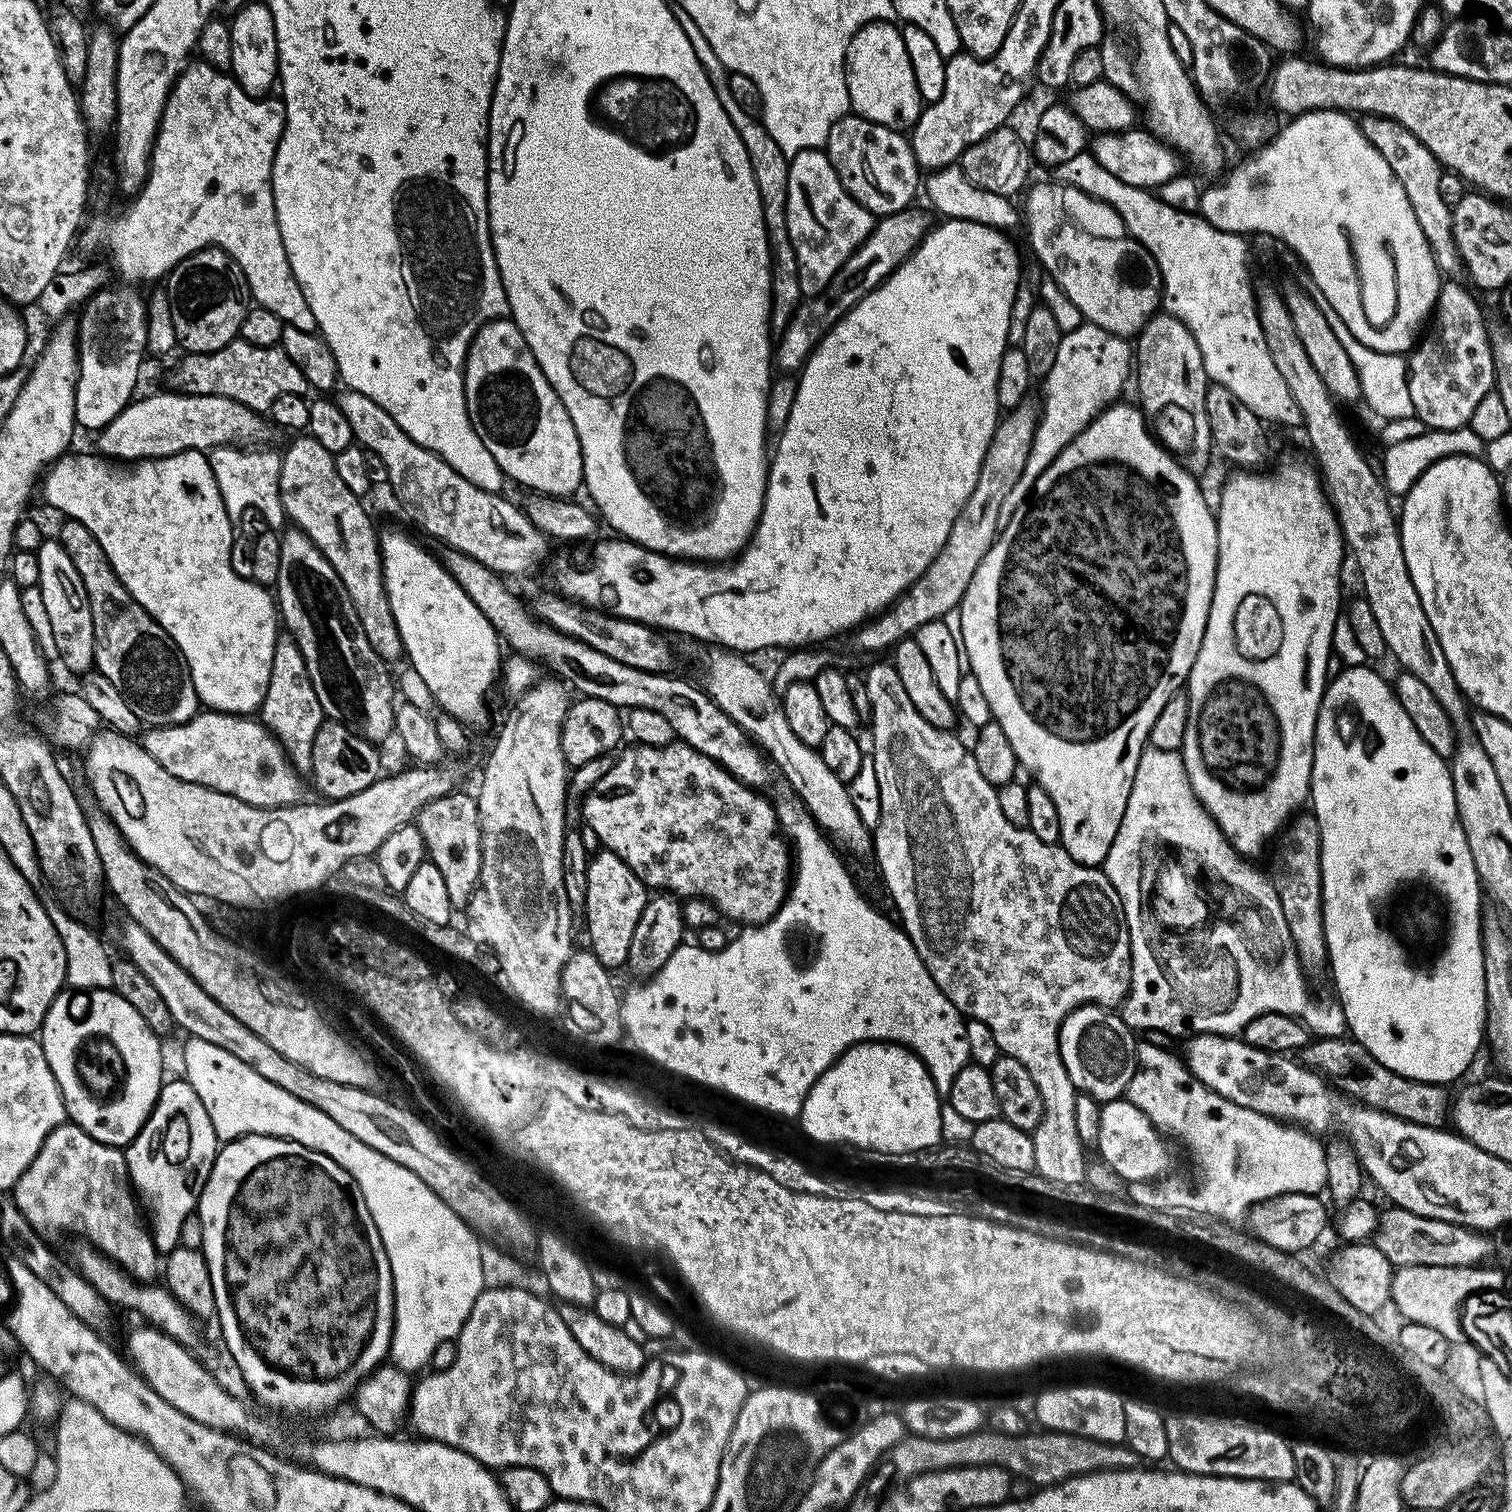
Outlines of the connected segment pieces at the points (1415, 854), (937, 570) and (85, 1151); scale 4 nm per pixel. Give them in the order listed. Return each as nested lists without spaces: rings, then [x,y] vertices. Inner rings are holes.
[[[1348,666],[1329,679],[1325,689],[1324,697],[1320,703],[1320,713],[1316,719],[1316,745],[1314,746],[1314,766],[1312,767],[1312,790],[1310,793],[1310,808],[1314,813],[1318,826],[1320,827],[1320,845],[1322,846],[1322,902],[1324,903],[1324,937],[1326,938],[1326,946],[1328,947],[1328,968],[1332,972],[1332,980],[1336,983],[1336,992],[1340,995],[1339,1007],[1342,1009],[1342,1019],[1346,1025],[1347,1031],[1350,1033],[1351,1039],[1357,1040],[1359,1044],[1366,1050],[1370,1050],[1370,1054],[1374,1054],[1374,1058],[1378,1058],[1378,1062],[1382,1062],[1382,1066],[1386,1066],[1390,1070],[1394,1070],[1398,1074],[1402,1074],[1411,1080],[1421,1080],[1422,1082],[1430,1082],[1431,1084],[1442,1084],[1445,1086],[1451,1085],[1451,1080],[1456,1080],[1468,1067],[1472,1064],[1472,1059],[1476,1056],[1476,1051],[1479,1050],[1480,1044],[1486,1040],[1486,1017],[1488,1014],[1488,1003],[1486,1002],[1486,974],[1484,973],[1484,944],[1480,940],[1480,930],[1482,927],[1482,911],[1480,912],[1480,894],[1481,889],[1478,887],[1476,879],[1476,863],[1474,858],[1468,852],[1468,843],[1466,842],[1466,834],[1464,827],[1460,825],[1458,818],[1458,810],[1456,809],[1456,795],[1454,794],[1454,786],[1452,785],[1452,774],[1449,765],[1446,763],[1445,757],[1439,756],[1430,745],[1422,738],[1422,734],[1418,734],[1418,730],[1414,726],[1414,722],[1410,722],[1410,714],[1406,714],[1406,710],[1402,710],[1402,706],[1398,702],[1393,685],[1388,684],[1369,666]]]
[[[1023,402],[1017,408],[1005,411],[1002,419],[997,423],[990,446],[986,450],[986,458],[978,470],[978,482],[974,482],[974,494],[970,494],[970,498],[966,498],[966,506],[962,506],[962,510],[950,530],[950,538],[946,538],[946,546],[942,546],[936,560],[930,562],[928,569],[908,587],[907,592],[895,604],[891,605],[890,610],[881,612],[871,622],[861,624],[851,633],[850,639],[862,651],[880,652],[883,648],[895,649],[901,640],[909,639],[926,623],[943,620],[948,616],[947,612],[955,613],[959,609],[960,599],[964,597],[970,586],[970,578],[974,578],[974,570],[978,570],[978,566],[982,566],[982,558],[986,558],[990,546],[994,546],[996,537],[1000,534],[1002,502],[1006,502],[1010,490],[1014,490],[1018,486],[1018,478],[1022,478],[1022,470],[1026,470],[1026,460],[1030,458],[1030,450],[1034,446],[1034,434],[1037,424],[1040,423],[1041,413],[1041,409],[1037,405],[1035,408],[1030,403]]]
[[[59,1124],[44,1139],[34,1162],[18,1178],[10,1196],[37,1232],[77,1232],[77,1237],[103,1252],[133,1280],[152,1282],[155,1276],[157,1279],[162,1260],[128,1179],[124,1152],[90,1138],[77,1124]]]

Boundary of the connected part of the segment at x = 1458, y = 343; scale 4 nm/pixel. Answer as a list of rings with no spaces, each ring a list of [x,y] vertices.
[[[1441,295],[1436,301],[1434,315],[1431,317],[1427,332],[1423,339],[1411,349],[1406,360],[1415,417],[1420,419],[1428,430],[1453,431],[1455,428],[1468,426],[1474,410],[1478,409],[1482,398],[1493,391],[1496,383],[1496,363],[1492,357],[1490,327],[1488,328],[1483,314],[1480,313],[1479,302],[1471,300],[1468,296]]]

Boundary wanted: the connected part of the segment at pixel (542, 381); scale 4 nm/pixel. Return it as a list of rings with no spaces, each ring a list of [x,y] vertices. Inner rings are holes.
[[[511,318],[492,320],[490,323],[482,325],[479,334],[472,339],[472,348],[468,352],[468,363],[464,369],[464,393],[466,394],[468,417],[472,425],[476,427],[476,433],[480,436],[481,442],[486,446],[486,450],[490,450],[490,454],[494,454],[494,462],[498,462],[498,466],[509,481],[517,480],[518,483],[525,484],[525,489],[534,492],[545,492],[548,496],[568,498],[573,495],[572,491],[576,487],[579,489],[584,482],[584,455],[582,454],[582,446],[580,445],[578,434],[574,430],[574,422],[570,422],[570,414],[566,414],[566,406],[562,406],[562,402],[558,398],[558,394],[550,386],[546,374],[542,374],[539,370],[538,362],[528,348],[526,338],[522,338],[518,326]]]

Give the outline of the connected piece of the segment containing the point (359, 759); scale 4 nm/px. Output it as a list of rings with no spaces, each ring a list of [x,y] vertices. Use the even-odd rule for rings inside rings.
[[[324,719],[318,728],[318,735],[314,738],[314,754],[310,775],[316,783],[325,801],[350,798],[350,794],[358,794],[366,790],[382,775],[380,756],[377,745],[371,744],[366,738],[354,734],[342,722]]]

